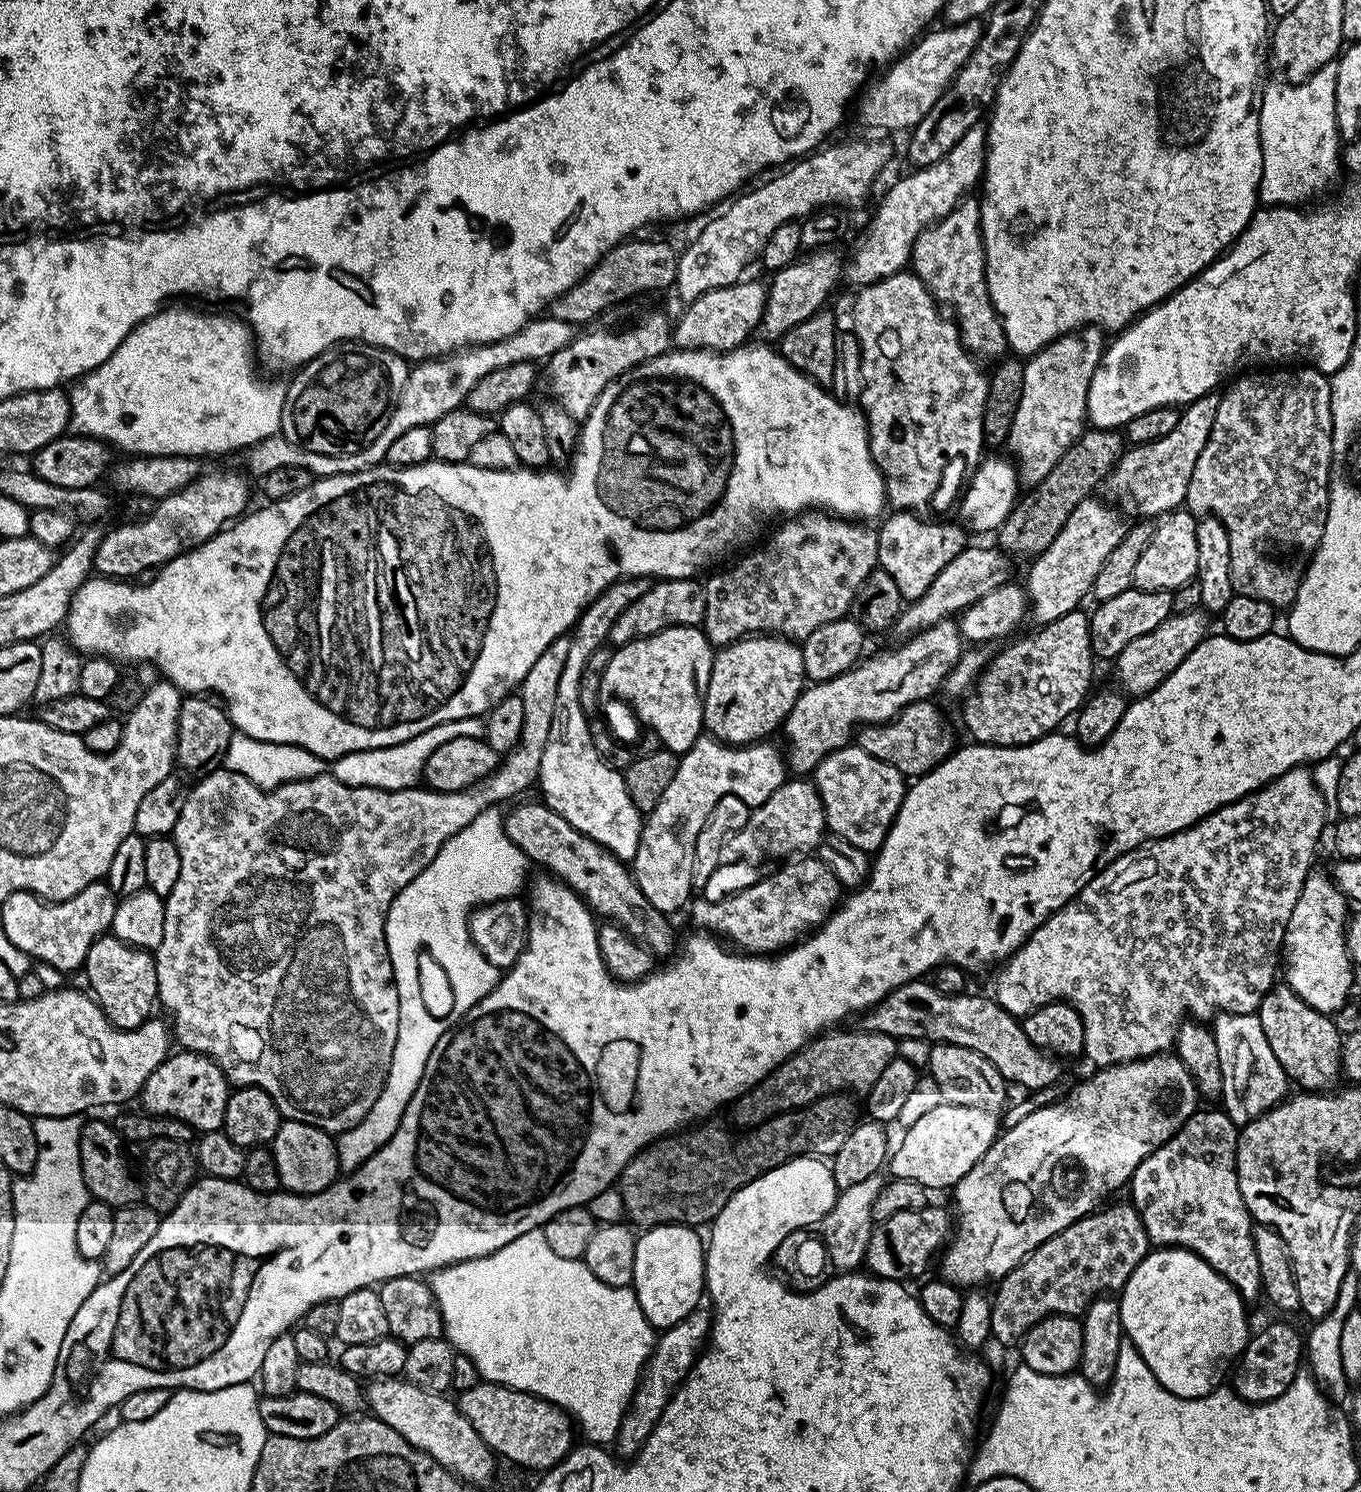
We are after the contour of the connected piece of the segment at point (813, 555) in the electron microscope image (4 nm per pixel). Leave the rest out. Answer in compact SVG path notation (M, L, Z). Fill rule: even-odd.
M805 510L781 524L784 525L761 548L754 549L725 572L713 571L713 576L703 581L706 610L702 627L709 644L732 644L753 634L775 634L785 640L803 642L818 626L845 619L858 586L878 567L878 538L867 523L837 518L823 510Z

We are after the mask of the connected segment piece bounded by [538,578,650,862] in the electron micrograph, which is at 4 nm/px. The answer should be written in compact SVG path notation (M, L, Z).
M644 578L616 580L598 598L591 600L580 614L570 632L570 654L566 657L566 666L562 670L562 678L558 682L558 694L554 698L554 718L550 721L550 735L546 737L546 750L542 750L542 766L538 789L543 803L550 810L562 814L574 830L586 834L594 842L598 842L610 854L619 860L631 862L636 856L642 814L630 802L630 790L626 790L623 771L612 768L594 750L594 742L588 729L589 713L582 710L582 702L578 698L578 686L582 682L582 670L594 650L605 647L614 622L618 622L622 610L630 606L646 590L650 584Z

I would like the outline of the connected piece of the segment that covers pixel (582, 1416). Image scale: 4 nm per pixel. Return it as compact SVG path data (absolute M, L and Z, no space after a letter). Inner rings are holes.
M543 1231L527 1232L522 1238L514 1238L502 1250L494 1250L494 1254L486 1254L482 1258L463 1260L457 1264L448 1264L444 1268L437 1268L431 1273L430 1283L434 1294L438 1298L438 1306L442 1310L444 1319L444 1336L449 1344L456 1349L461 1356L468 1356L474 1366L482 1369L482 1376L489 1384L501 1384L514 1390L529 1392L535 1396L541 1396L552 1404L557 1404L564 1409L573 1421L585 1432L587 1439L597 1446L608 1446L613 1443L620 1429L622 1418L626 1414L629 1404L632 1403L632 1395L636 1393L636 1383L640 1380L640 1373L652 1355L652 1349L656 1347L657 1333L652 1323L642 1314L642 1306L638 1306L638 1298L631 1287L615 1288L606 1286L606 1282L598 1282L594 1274L585 1266L583 1260L567 1260L554 1254L546 1242Z

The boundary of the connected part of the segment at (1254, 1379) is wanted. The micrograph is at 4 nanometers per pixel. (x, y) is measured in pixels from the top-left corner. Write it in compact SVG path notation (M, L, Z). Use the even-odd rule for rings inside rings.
M1268 1324L1260 1333L1253 1335L1244 1353L1240 1355L1239 1360L1234 1365L1234 1376L1236 1372L1236 1384L1234 1383L1234 1391L1239 1394L1243 1400L1249 1404L1261 1404L1262 1402L1270 1402L1274 1398L1278 1398L1286 1390L1286 1386L1290 1386L1290 1382L1294 1382L1296 1376L1301 1375L1302 1361L1306 1356L1306 1340L1292 1324Z

